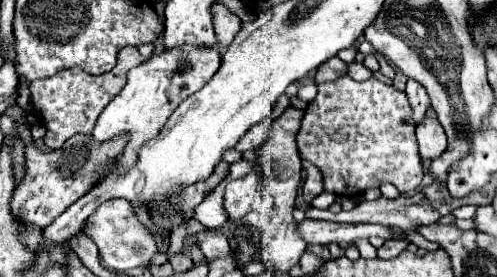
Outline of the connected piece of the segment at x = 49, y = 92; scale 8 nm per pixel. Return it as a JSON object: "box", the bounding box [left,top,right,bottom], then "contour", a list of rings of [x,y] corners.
{"box":[30,47,144,149],"contour":[[[124,47],[118,53],[118,63],[110,73],[102,75],[88,75],[82,69],[64,69],[48,79],[32,81],[30,83],[30,107],[34,113],[34,119],[46,127],[44,145],[48,149],[60,149],[66,139],[70,139],[76,133],[92,133],[100,113],[104,111],[104,105],[108,105],[126,85],[126,73],[140,65],[144,57],[138,53],[136,47]]]}

